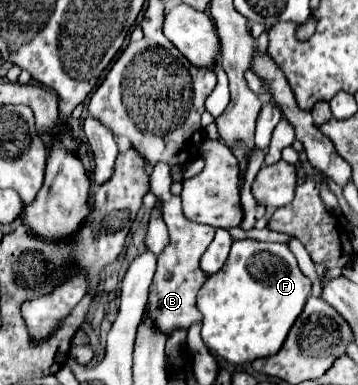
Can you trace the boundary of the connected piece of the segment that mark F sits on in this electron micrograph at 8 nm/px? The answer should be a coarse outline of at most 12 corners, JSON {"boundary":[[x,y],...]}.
{"boundary":[[237,240],[197,294],[231,364],[279,352],[311,294],[287,244]]}

